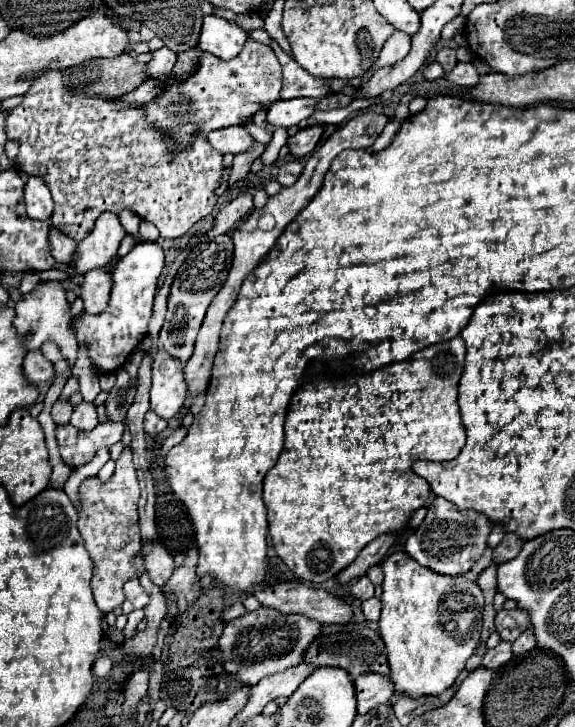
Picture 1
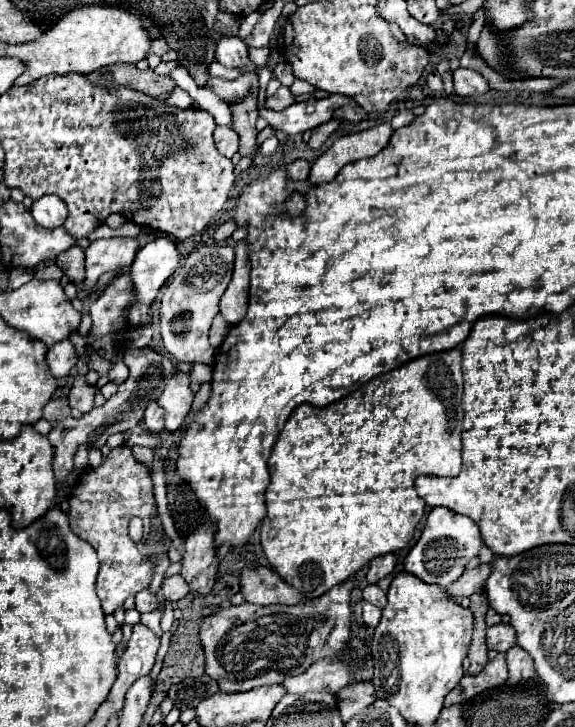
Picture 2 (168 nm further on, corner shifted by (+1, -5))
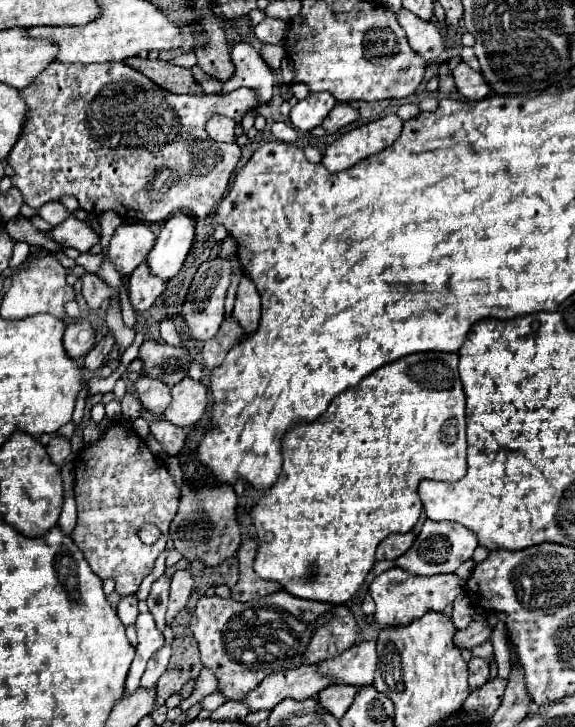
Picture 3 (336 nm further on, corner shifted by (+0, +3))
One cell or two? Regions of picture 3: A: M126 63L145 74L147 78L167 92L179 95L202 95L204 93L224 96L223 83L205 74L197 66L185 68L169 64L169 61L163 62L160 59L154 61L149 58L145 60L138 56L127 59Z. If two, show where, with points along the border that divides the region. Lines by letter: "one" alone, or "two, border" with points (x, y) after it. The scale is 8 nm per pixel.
A: two, border (192, 68), (192, 74), (204, 92)

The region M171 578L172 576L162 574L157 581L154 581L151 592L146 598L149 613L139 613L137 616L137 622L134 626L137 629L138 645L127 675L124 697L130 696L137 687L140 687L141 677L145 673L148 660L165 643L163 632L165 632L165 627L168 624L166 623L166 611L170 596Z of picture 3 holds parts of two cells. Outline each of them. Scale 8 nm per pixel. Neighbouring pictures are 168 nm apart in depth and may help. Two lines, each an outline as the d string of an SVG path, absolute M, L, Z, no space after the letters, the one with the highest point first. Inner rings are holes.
M162 574L157 581L152 584L151 592L146 598L148 612L151 613L153 621L155 621L156 630L163 635L165 632L166 623L166 611L168 607L168 601L170 596L170 582L172 576Z
M139 613L136 621L134 626L137 629L138 645L127 675L124 697L130 696L137 687L140 687L141 677L145 673L148 660L165 643L163 635L159 633L159 630L156 630L151 613Z

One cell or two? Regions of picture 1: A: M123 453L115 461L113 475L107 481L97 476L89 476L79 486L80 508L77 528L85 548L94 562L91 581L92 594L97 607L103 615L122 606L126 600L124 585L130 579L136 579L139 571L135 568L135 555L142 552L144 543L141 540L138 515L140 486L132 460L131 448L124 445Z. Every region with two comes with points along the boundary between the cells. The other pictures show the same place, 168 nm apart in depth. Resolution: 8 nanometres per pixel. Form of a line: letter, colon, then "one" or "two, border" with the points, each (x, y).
A: one

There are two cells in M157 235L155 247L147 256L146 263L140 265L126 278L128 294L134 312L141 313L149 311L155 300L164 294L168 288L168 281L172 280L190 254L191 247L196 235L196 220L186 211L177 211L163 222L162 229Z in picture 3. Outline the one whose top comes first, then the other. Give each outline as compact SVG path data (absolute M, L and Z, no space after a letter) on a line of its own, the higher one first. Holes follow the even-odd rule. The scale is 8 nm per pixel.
M177 211L163 222L155 247L147 256L151 274L172 280L190 254L196 235L196 220L186 211Z
M144 263L126 278L128 294L134 312L149 311L155 300L164 294L168 288L167 279L151 274L149 265Z

